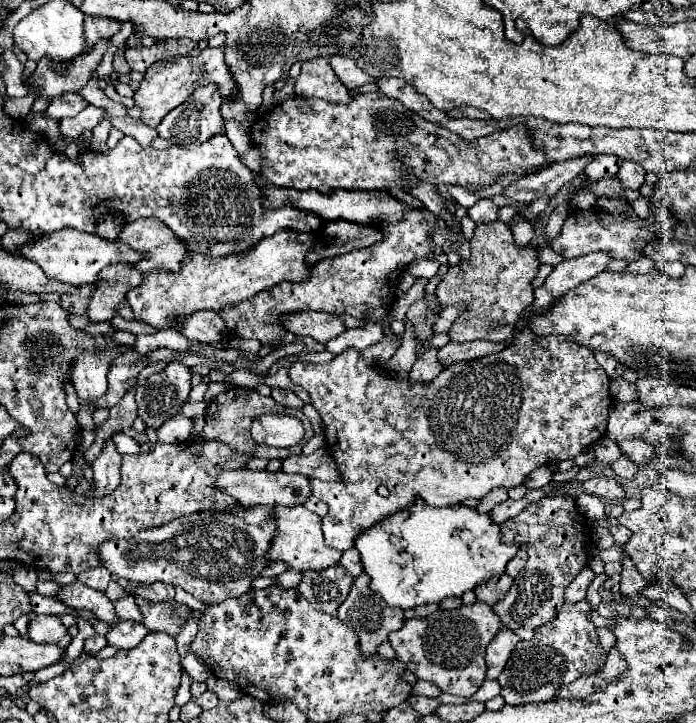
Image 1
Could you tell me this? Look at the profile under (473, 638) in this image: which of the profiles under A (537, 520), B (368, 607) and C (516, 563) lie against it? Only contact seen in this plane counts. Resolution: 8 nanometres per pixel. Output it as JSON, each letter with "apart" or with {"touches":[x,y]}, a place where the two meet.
{"A":{"touches":[498,616]},"B":{"touches":[395,630]},"C":"apart"}

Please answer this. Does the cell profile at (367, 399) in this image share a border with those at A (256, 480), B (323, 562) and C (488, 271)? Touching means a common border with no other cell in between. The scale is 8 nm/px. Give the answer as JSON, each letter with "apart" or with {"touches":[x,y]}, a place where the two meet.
{"A":{"touches":[309,485]},"B":{"touches":[323,538]},"C":{"touches":[524,312]}}

